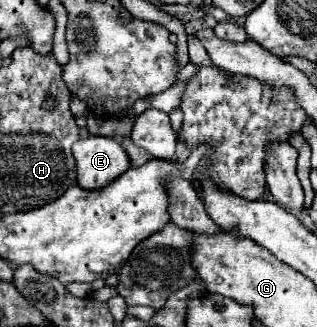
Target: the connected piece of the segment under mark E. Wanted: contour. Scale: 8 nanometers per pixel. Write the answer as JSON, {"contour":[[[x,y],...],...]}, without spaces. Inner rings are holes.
{"contour":[[[91,135],[73,145],[77,161],[77,183],[85,189],[99,189],[125,173],[131,163],[121,143],[113,137]]]}

